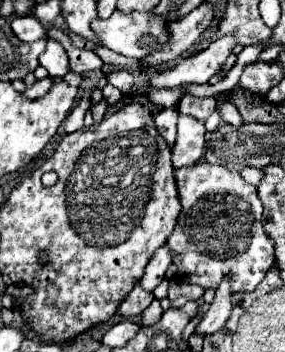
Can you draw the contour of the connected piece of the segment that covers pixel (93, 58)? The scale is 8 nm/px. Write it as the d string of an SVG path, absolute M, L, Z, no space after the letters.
M48 27L48 37L60 41L64 45L64 49L70 53L70 67L72 67L74 73L84 73L84 71L104 69L106 67L106 63L94 51L74 47L72 41L70 41L70 37L66 37L60 27Z

